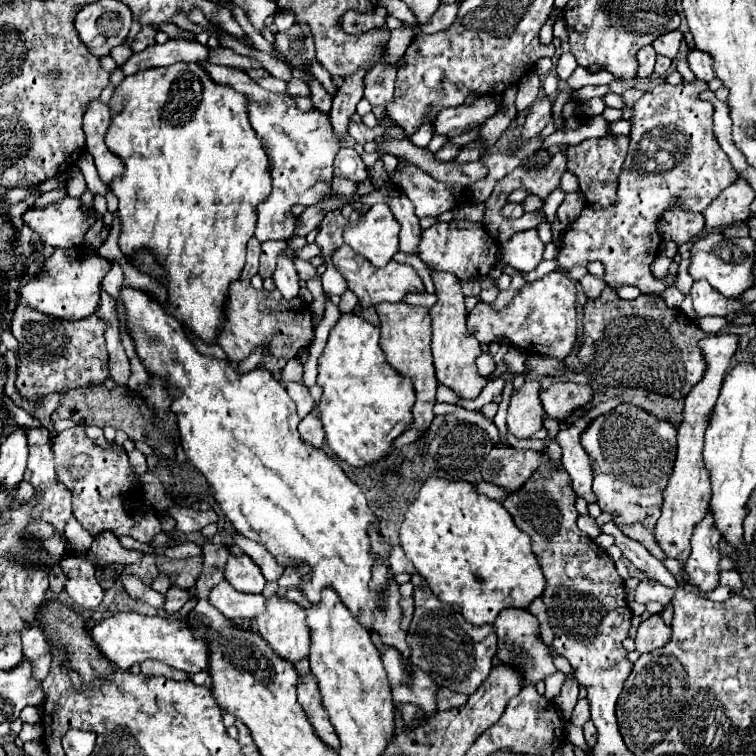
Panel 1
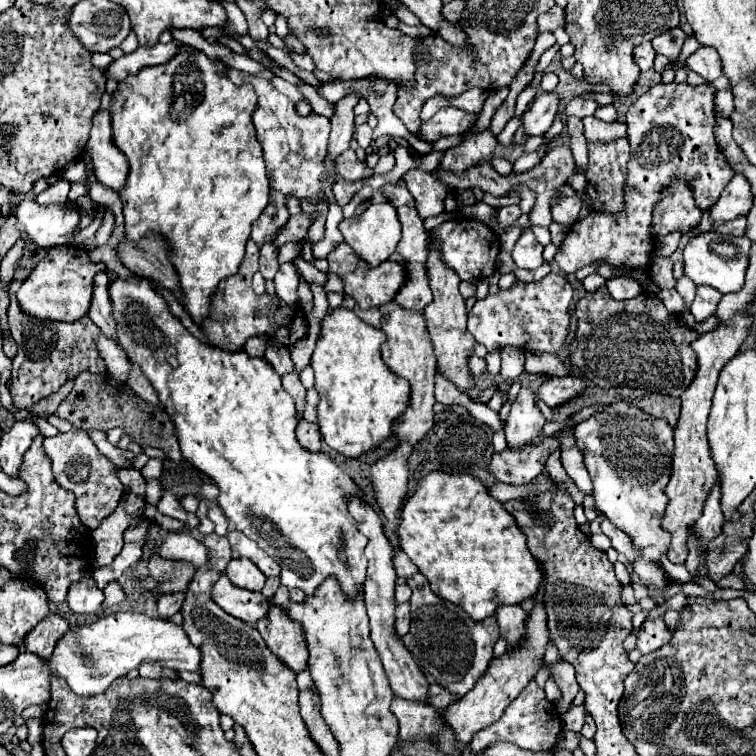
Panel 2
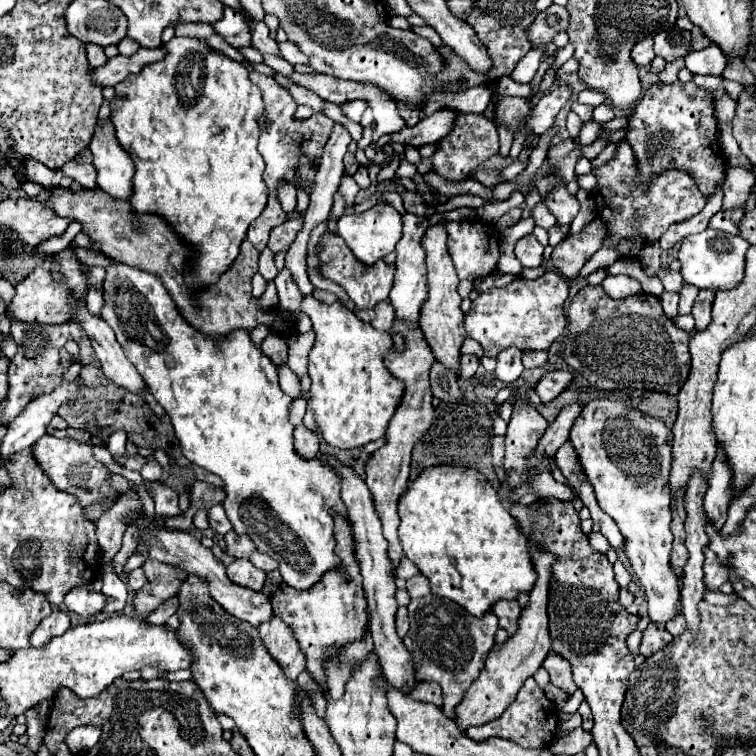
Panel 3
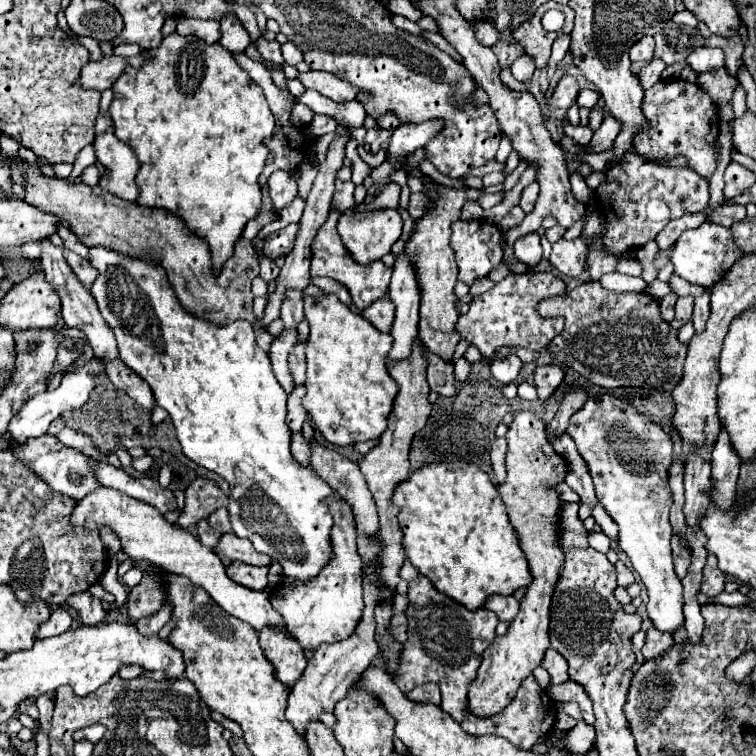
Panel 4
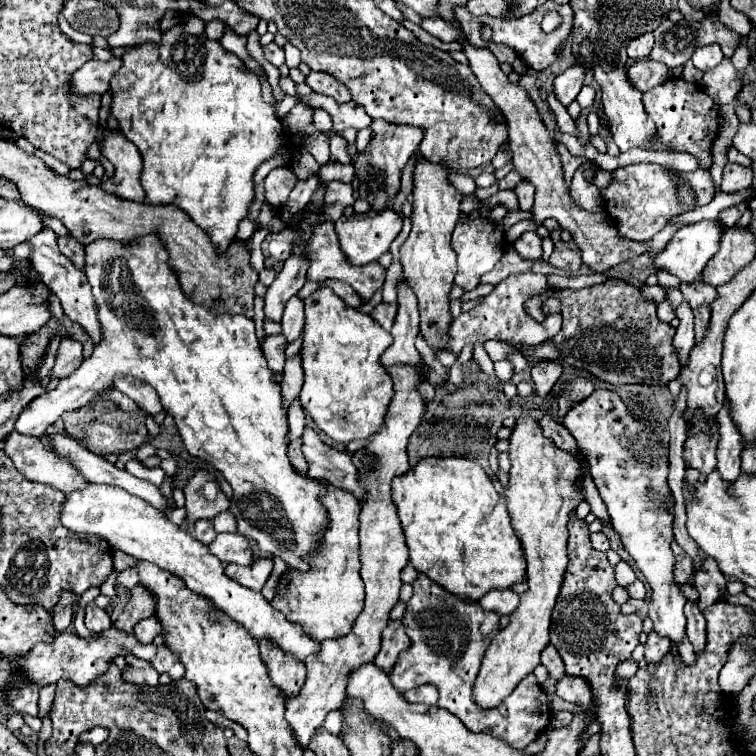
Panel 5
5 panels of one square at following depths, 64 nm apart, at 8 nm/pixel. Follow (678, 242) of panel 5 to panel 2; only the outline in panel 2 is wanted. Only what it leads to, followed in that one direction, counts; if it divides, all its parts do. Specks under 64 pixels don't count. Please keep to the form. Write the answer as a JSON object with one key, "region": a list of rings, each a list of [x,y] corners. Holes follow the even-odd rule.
{"region":[[[714,230],[698,234],[690,238],[690,242],[684,248],[684,274],[696,284],[706,284],[716,288],[722,294],[736,292],[744,284],[744,274],[748,266],[748,250],[750,250],[750,240],[746,236],[718,236]]]}

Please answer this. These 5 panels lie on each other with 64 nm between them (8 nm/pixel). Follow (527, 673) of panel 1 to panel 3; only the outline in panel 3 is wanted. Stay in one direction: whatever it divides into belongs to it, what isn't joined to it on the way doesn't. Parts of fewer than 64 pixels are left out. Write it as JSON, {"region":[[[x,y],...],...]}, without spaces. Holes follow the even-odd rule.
{"region":[[[500,600],[500,604],[494,604],[492,606],[492,612],[498,616],[500,620],[500,626],[508,630],[508,634],[512,634],[516,628],[518,628],[518,616],[522,612],[520,604],[516,600]]]}

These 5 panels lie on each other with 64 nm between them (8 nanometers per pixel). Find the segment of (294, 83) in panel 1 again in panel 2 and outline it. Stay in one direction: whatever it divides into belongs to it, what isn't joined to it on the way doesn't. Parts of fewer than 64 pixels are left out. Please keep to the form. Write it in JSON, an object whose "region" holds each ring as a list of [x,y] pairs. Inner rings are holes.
{"region":[[[300,84],[300,90],[302,90],[304,96],[308,98],[308,102],[312,106],[313,112],[329,119],[333,116],[333,104],[330,104],[327,100],[319,96],[317,92],[314,92],[314,88],[310,88],[308,84]]]}

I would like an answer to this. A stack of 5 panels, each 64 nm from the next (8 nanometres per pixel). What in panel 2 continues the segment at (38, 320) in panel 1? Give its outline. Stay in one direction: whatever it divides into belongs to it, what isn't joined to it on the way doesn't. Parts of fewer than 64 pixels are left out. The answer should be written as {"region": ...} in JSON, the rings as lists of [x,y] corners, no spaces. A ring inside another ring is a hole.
{"region":[[[12,294],[8,306],[8,324],[14,342],[18,344],[18,354],[12,360],[12,402],[18,410],[26,410],[34,406],[38,400],[54,394],[68,378],[78,376],[82,370],[104,372],[104,362],[98,354],[94,338],[100,328],[90,318],[80,318],[76,322],[54,322],[54,320],[36,320],[26,316],[18,308],[18,300]]]}

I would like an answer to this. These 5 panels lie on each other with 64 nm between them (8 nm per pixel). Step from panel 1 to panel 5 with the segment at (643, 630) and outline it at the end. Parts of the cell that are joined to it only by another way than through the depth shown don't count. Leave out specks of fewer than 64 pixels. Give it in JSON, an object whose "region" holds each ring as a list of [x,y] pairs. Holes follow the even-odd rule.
{"region":[[[650,632],[650,634],[648,634],[648,640],[646,640],[646,654],[644,654],[646,662],[656,664],[656,662],[660,662],[662,656],[668,654],[668,652],[670,652],[670,642],[668,642],[666,638],[658,636],[656,632]]]}

